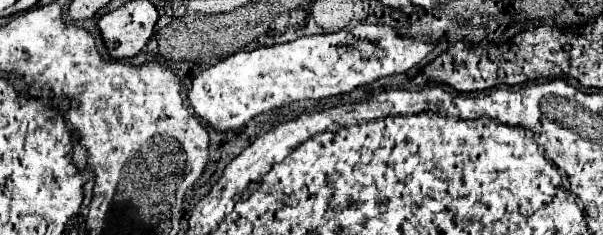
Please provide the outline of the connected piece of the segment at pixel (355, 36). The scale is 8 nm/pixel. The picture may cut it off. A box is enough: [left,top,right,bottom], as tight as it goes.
[186,25,432,131]

